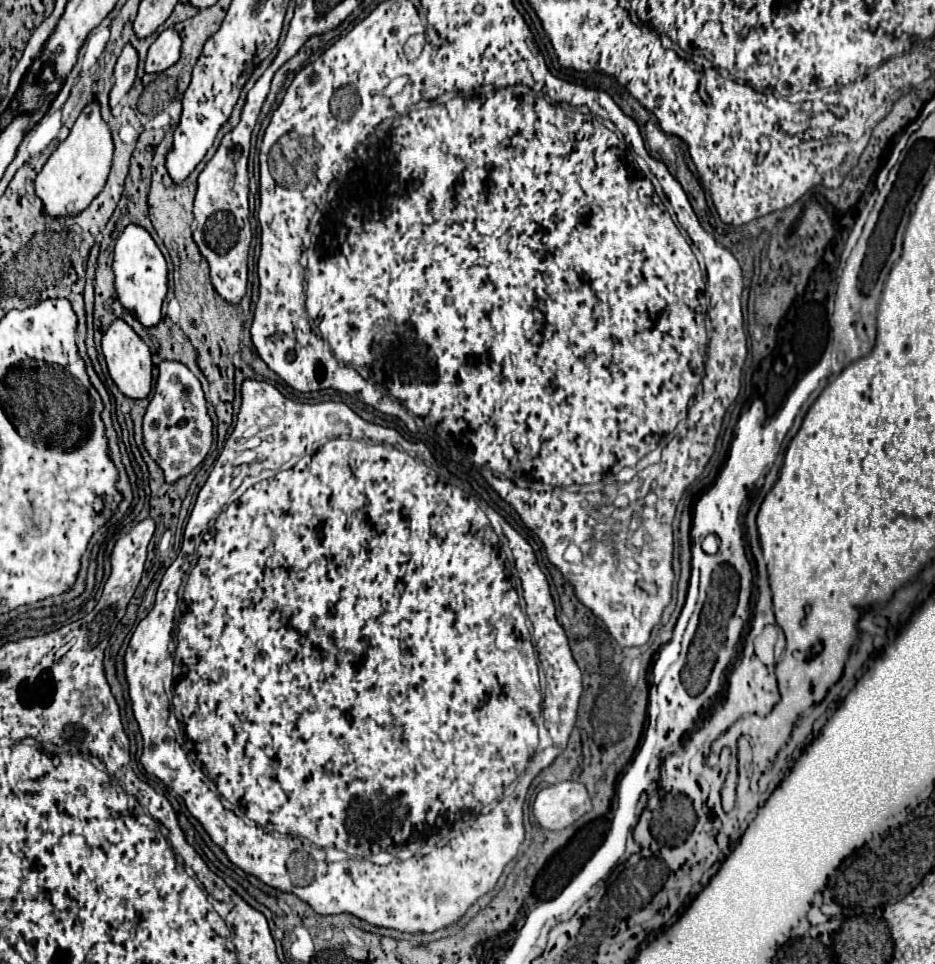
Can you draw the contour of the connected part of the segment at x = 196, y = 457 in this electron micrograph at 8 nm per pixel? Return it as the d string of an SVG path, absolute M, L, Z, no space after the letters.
M164 360L164 362L160 362L158 368L160 368L160 376L156 380L156 392L144 414L144 442L146 442L146 450L150 452L150 456L164 470L166 482L172 484L178 478L190 474L206 458L206 454L212 446L212 418L206 408L200 380L190 372L188 366L184 366L182 362L176 362L176 360Z

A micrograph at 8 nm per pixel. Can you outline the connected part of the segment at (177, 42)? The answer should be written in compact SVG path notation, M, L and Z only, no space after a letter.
M166 28L150 46L146 58L146 72L164 72L180 58L182 40L174 28Z

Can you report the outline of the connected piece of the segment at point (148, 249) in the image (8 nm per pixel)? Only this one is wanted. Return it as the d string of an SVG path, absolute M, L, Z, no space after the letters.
M128 224L114 248L114 274L116 274L116 292L124 308L134 312L134 316L142 322L142 326L150 328L160 322L160 306L168 292L168 266L166 260L150 236L138 224Z

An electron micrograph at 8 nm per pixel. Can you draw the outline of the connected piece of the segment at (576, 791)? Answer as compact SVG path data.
M558 782L542 788L532 808L534 818L546 830L562 830L590 810L590 796L580 782Z

